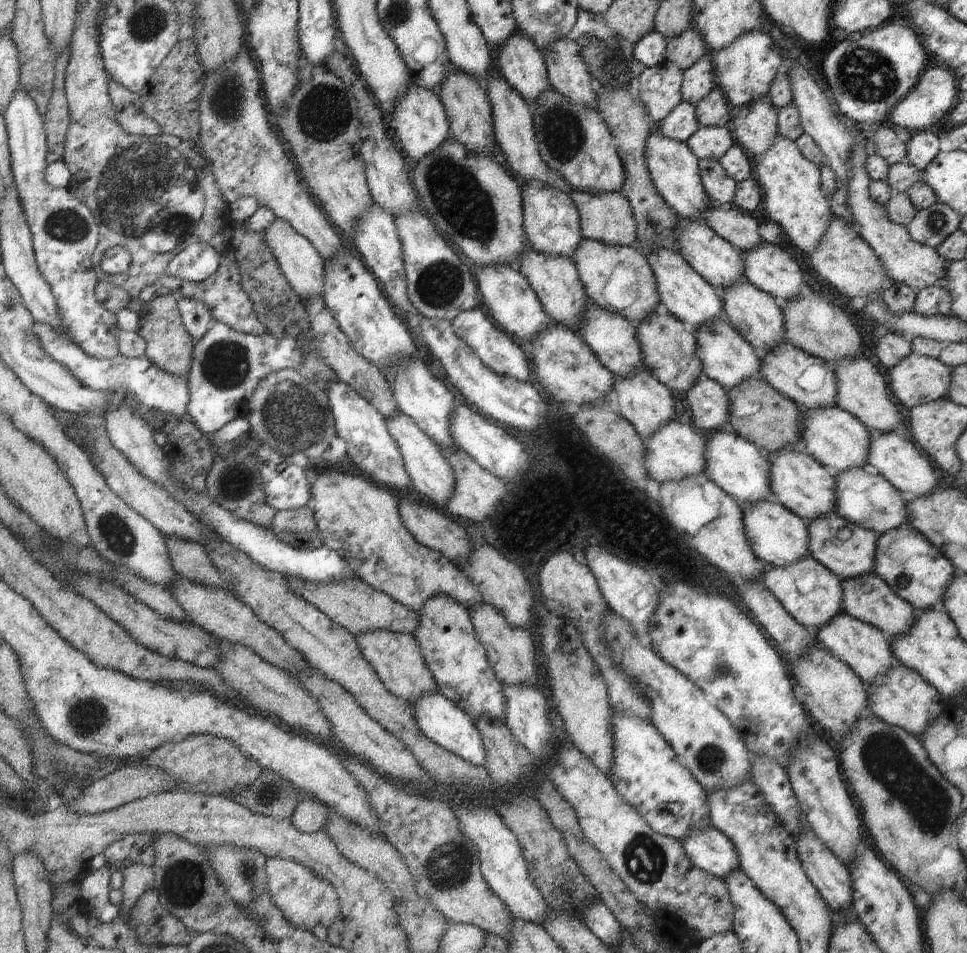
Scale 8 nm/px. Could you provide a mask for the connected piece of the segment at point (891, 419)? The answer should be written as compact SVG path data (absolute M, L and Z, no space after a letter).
M844 357L833 366L837 380L835 404L842 410L855 416L870 431L887 433L904 423L902 414L898 412L900 404L892 402L890 388L884 376L866 357Z

